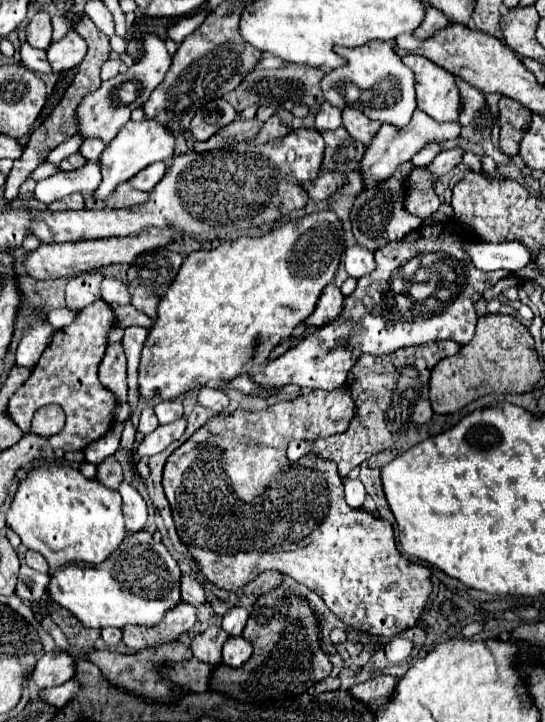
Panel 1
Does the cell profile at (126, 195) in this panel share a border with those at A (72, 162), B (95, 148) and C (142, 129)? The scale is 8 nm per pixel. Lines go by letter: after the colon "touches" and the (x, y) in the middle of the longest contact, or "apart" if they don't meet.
A: apart
B: apart
C: touches (113, 191)

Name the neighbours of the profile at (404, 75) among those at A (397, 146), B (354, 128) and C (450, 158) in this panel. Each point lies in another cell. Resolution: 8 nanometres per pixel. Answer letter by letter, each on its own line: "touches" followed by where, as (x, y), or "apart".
A: touches (402, 126)
B: touches (362, 113)
C: apart

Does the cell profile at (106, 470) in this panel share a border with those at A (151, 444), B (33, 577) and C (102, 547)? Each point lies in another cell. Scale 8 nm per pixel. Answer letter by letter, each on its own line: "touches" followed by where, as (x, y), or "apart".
A: apart
B: apart
C: touches (105, 485)

